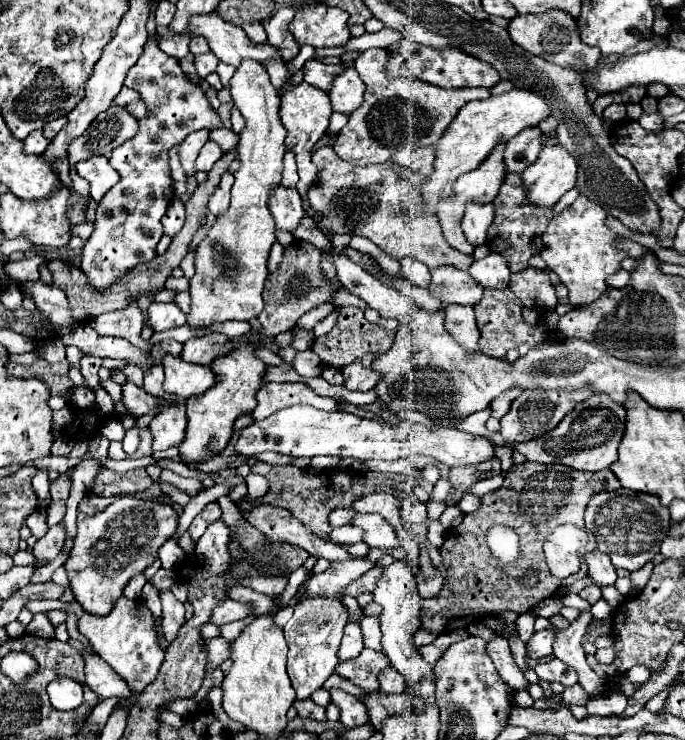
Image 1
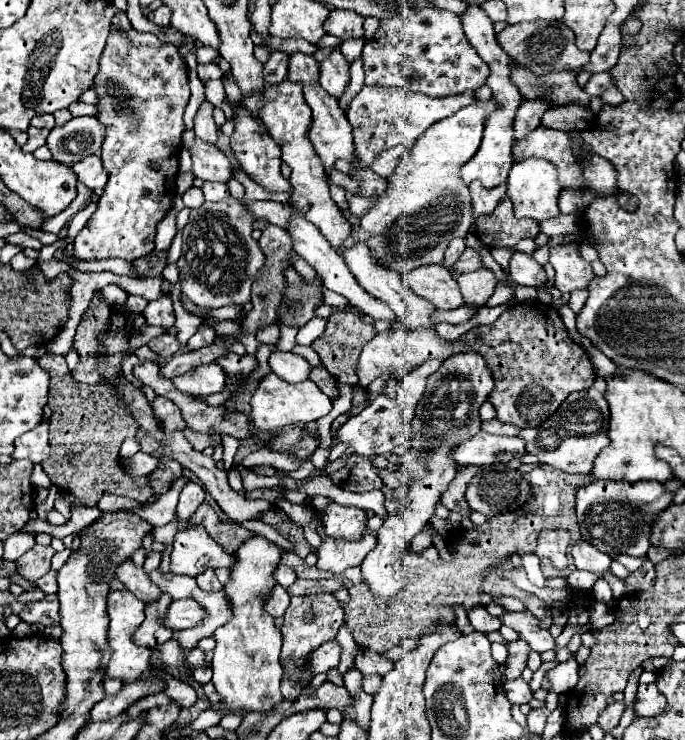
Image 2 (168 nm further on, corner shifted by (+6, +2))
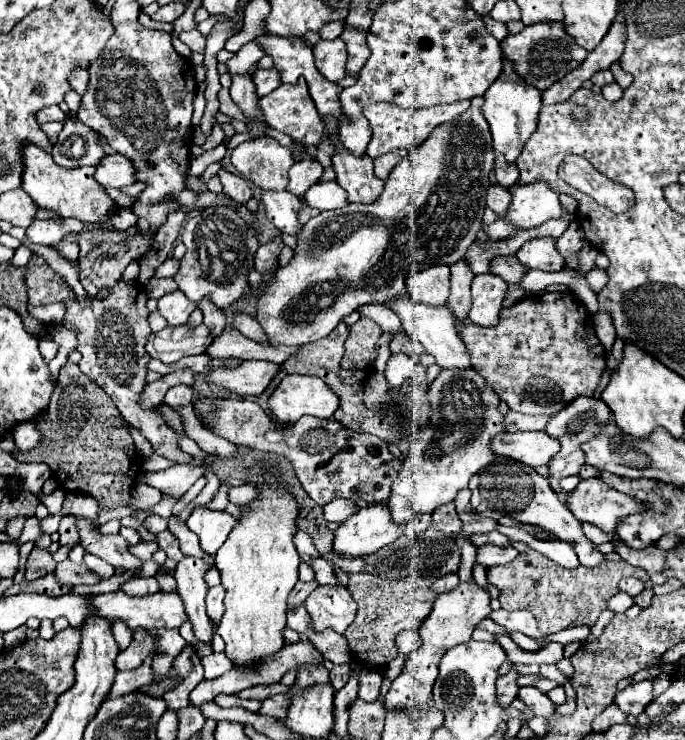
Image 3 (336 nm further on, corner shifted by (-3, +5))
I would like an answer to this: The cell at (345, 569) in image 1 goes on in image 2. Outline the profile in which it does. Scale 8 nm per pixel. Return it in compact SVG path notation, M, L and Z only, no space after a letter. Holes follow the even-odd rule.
M366 528L358 540L340 540L340 538L322 538L320 548L316 550L318 568L342 574L346 568L360 566L366 554L376 546L376 536Z

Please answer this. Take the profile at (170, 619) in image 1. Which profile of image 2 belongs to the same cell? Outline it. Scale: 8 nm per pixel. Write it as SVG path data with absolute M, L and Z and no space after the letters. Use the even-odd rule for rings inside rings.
M132 560L122 562L122 566L118 566L116 578L118 578L130 592L134 592L142 602L150 602L150 600L154 600L154 598L160 596L158 586L154 586L154 584L146 578L146 572L144 572L142 568L136 568Z

